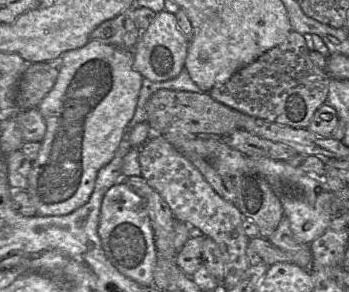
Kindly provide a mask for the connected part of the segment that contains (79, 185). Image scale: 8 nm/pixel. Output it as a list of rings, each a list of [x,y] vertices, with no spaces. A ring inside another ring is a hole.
[[[90,39],[85,46],[65,52],[61,56],[61,65],[59,67],[56,83],[38,106],[38,110],[46,122],[46,133],[41,142],[38,156],[32,162],[32,169],[28,176],[28,187],[26,189],[26,192],[36,208],[37,216],[64,216],[72,213],[88,202],[95,187],[98,171],[113,159],[121,140],[126,136],[128,124],[133,118],[136,110],[143,79],[143,76],[134,67],[133,51],[108,45],[98,39]]]

